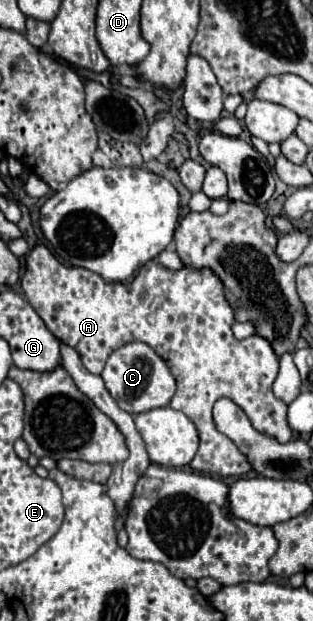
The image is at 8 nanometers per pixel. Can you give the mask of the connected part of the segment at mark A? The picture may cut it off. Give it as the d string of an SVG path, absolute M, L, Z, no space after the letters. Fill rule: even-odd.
M35 245L27 257L25 257L25 273L21 279L23 293L27 301L33 305L33 309L39 313L39 317L45 321L47 329L65 345L73 347L83 365L91 373L101 373L111 351L141 341L147 343L171 369L173 377L177 379L177 393L171 399L171 407L175 411L185 413L199 431L199 451L191 461L191 467L205 475L219 475L219 477L241 477L245 475L251 465L247 463L245 455L235 447L235 443L217 431L213 421L213 403L221 397L233 399L233 403L239 403L239 407L245 411L249 421L259 433L273 435L281 443L291 441L293 431L287 427L287 403L277 399L273 395L273 381L279 371L279 359L273 353L267 339L253 335L247 339L235 339L231 333L233 323L233 309L227 303L223 295L223 285L209 269L191 269L185 267L181 271L165 269L155 259L145 263L133 281L129 283L107 283L101 275L95 275L93 271L81 269L81 267L65 267L61 265L51 251L45 245Z

